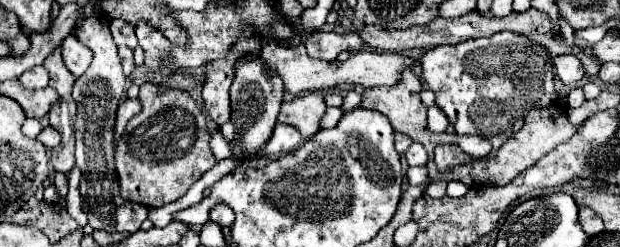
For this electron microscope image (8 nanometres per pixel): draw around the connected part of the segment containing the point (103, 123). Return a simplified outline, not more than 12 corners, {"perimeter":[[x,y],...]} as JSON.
{"perimeter":[[103,17],[73,35],[93,51],[75,81],[75,159],[93,229],[139,231],[119,195],[113,127],[125,75]]}

